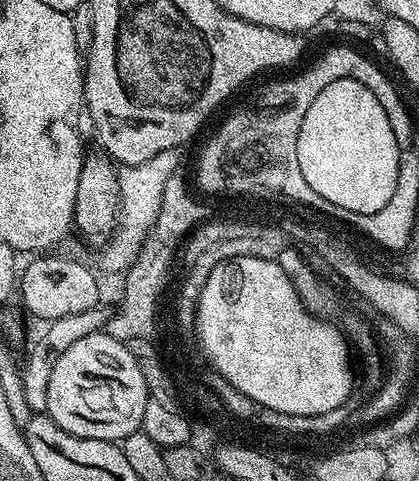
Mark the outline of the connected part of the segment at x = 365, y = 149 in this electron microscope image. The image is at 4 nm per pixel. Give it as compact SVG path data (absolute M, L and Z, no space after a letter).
M353 79L330 81L314 103L306 112L298 133L297 152L302 156L304 175L317 186L320 194L335 198L335 205L350 213L377 213L386 205L395 192L395 182L398 180L398 163L401 146L394 141L394 132L386 119L385 110L378 103L378 97Z

